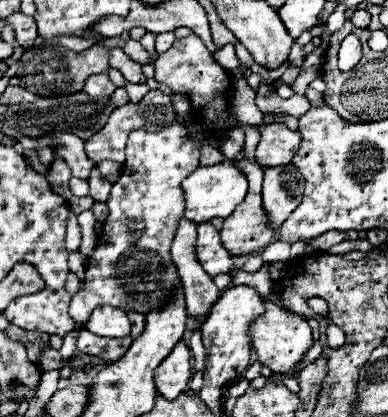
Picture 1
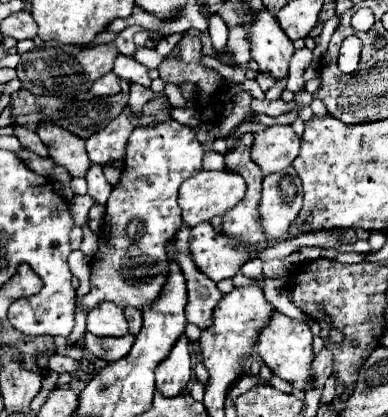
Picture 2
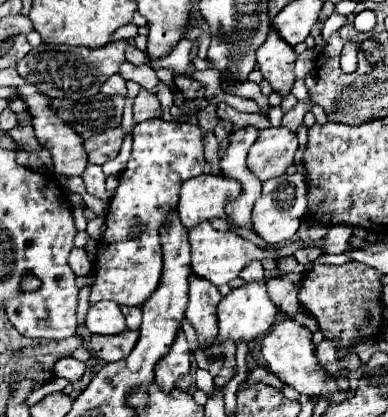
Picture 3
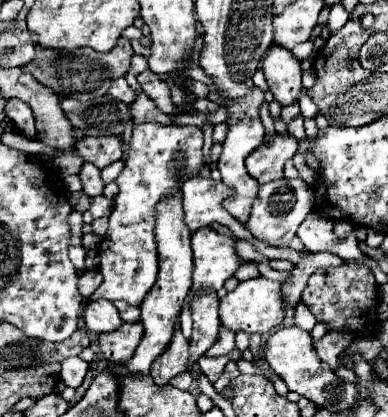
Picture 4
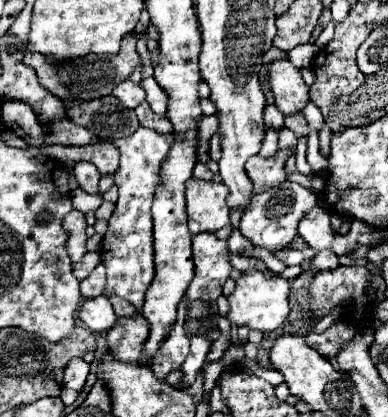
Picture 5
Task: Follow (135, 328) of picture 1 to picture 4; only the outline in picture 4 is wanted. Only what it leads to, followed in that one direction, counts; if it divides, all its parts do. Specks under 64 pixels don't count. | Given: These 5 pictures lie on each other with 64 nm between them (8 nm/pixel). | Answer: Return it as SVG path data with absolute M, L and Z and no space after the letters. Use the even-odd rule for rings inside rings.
M116 302L116 308L120 310L120 316L124 322L128 322L128 324L140 322L140 308L138 306L130 306L126 302Z

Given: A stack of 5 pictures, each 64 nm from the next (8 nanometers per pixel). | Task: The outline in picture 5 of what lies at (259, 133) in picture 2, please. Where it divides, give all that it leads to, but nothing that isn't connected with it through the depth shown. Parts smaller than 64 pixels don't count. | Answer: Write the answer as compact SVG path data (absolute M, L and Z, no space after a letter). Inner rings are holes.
M278 148L276 154L270 156L270 158L262 158L260 154L248 158L246 174L254 182L254 194L264 192L264 190L286 180L284 162L288 160L290 154L292 154L292 148Z

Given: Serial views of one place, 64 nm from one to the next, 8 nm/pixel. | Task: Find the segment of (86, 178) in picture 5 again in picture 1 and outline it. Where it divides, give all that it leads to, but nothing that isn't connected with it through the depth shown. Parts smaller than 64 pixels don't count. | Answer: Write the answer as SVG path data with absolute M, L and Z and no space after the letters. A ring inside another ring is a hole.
M96 168L92 170L92 174L90 174L90 178L88 178L88 184L90 184L90 196L92 196L96 202L106 202L106 200L108 200L112 184L106 182Z

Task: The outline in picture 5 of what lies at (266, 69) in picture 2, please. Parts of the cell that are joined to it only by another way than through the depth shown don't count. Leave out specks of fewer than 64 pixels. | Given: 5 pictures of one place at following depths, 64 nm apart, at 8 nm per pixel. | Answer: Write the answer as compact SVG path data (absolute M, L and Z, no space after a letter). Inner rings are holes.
M276 58L268 64L268 82L282 114L300 112L310 100L300 68L296 68L288 58Z

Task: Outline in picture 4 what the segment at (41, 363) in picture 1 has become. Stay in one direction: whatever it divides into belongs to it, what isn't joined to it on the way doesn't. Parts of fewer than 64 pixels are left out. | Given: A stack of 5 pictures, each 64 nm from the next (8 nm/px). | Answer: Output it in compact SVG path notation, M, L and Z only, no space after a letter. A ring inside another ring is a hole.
M68 358L64 360L62 368L60 368L60 380L66 384L66 386L72 386L72 388L78 388L86 376L86 368L88 364L80 358Z

